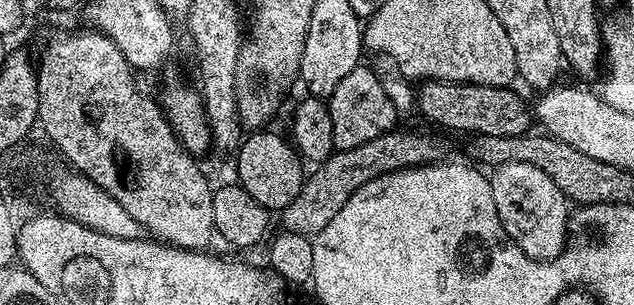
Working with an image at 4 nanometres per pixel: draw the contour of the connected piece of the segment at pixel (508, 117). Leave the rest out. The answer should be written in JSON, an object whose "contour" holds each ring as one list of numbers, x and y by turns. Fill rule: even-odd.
{"contour":[[427,80,417,92,417,108,433,124,449,132,469,132,476,135,521,136,530,131,534,113,512,87,496,88,482,84,452,84,442,80]]}

